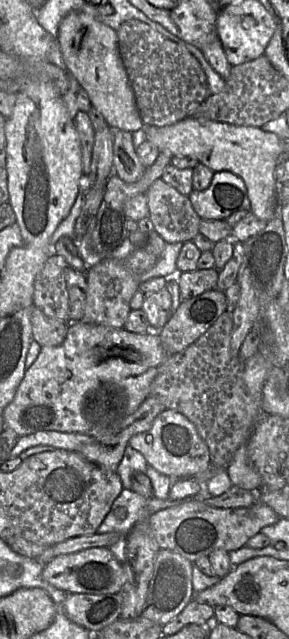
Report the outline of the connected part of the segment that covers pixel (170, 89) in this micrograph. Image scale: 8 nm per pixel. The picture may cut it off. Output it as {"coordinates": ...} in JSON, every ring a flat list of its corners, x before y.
{"coordinates":[[139,20,124,22,117,30,117,35,119,54,144,124,162,127,192,117,199,106,212,95,208,89,207,78,200,63,186,48,167,39]]}

